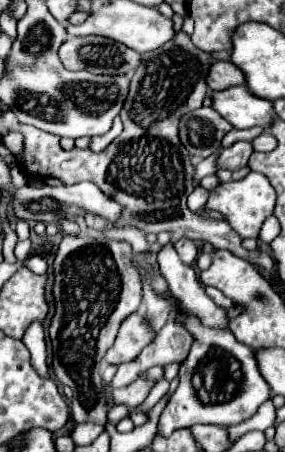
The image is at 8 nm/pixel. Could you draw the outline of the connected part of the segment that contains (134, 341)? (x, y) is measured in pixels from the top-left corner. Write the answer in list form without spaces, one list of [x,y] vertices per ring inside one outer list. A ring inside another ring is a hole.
[[[134,312],[121,323],[114,344],[104,358],[113,365],[129,362],[135,359],[154,337],[155,332],[146,323],[143,312]]]

